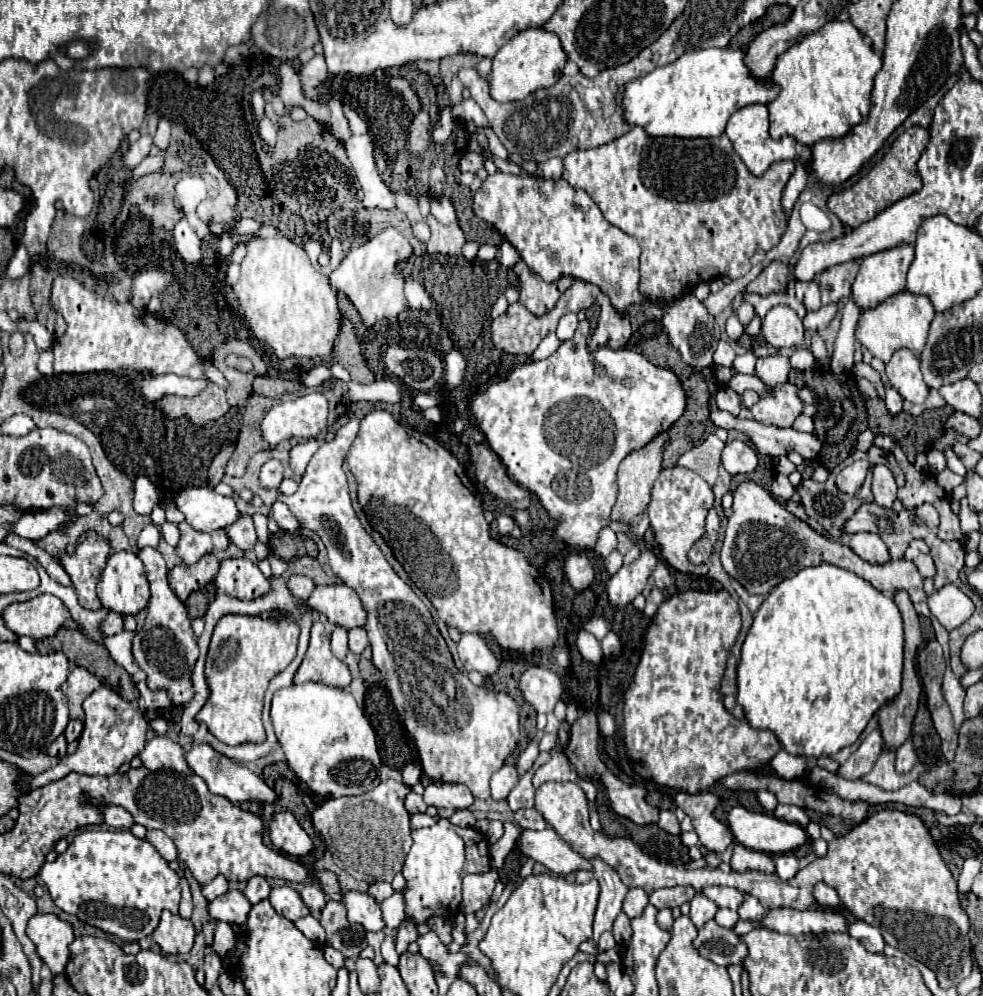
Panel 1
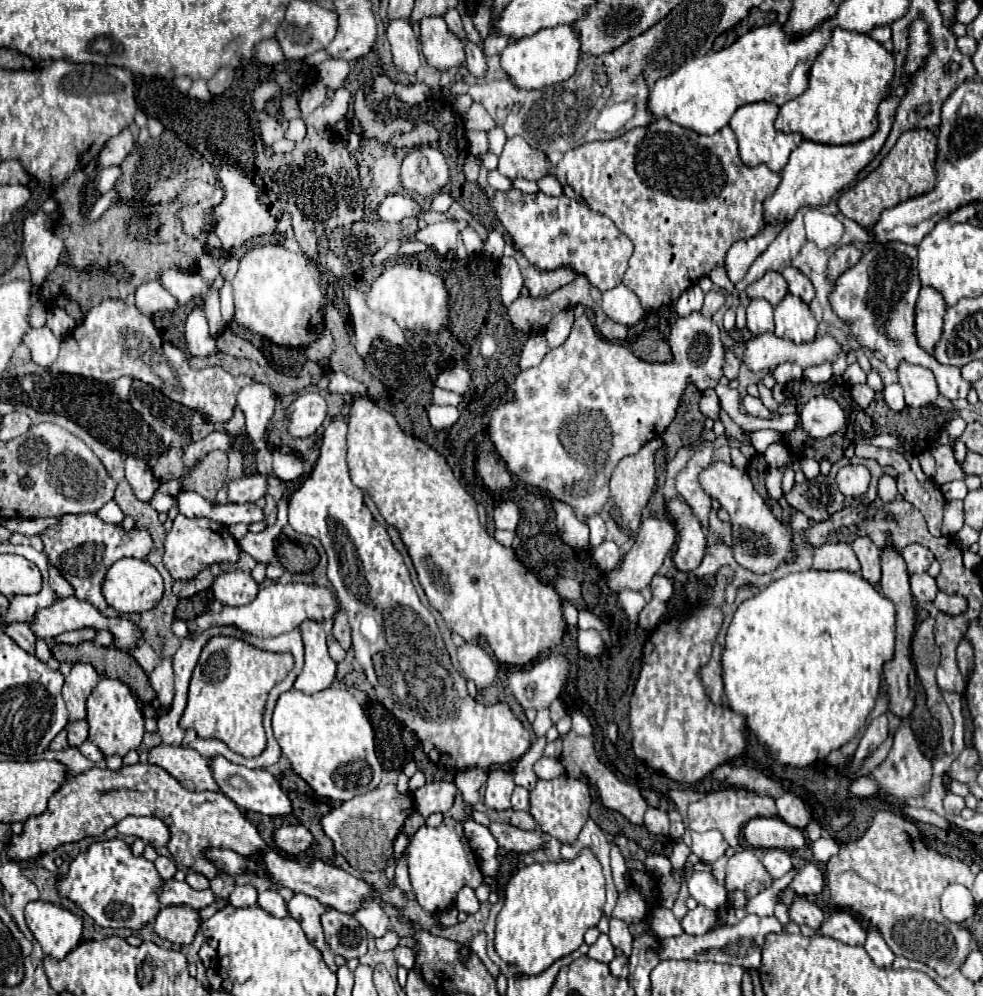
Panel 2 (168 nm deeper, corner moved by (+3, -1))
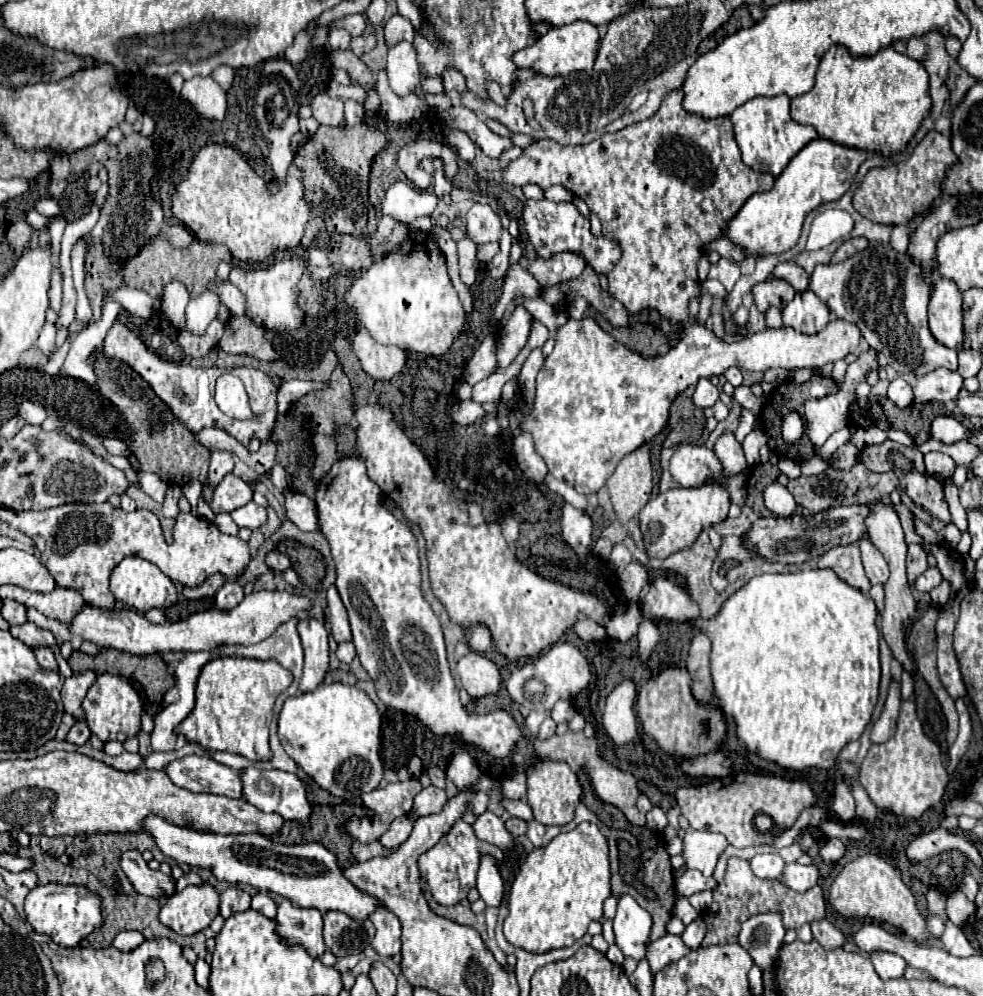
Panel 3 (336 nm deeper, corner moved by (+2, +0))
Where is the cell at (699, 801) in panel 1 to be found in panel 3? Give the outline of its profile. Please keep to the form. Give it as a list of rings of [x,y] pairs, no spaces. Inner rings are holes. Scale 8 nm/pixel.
[[[683,816],[679,818],[679,824],[685,830],[685,838],[683,838],[685,864],[689,868],[695,868],[695,870],[703,872],[705,876],[711,876],[721,852],[729,844],[727,838],[723,834],[717,834],[717,832],[693,830]]]

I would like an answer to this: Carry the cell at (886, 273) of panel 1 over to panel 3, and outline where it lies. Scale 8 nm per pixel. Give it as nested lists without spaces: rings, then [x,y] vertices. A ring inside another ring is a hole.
[[[869,244],[863,252],[855,254],[853,258],[845,262],[817,266],[815,272],[811,274],[809,288],[821,300],[825,300],[825,304],[837,318],[853,322],[861,330],[861,336],[867,340],[867,344],[873,350],[883,352],[887,356],[889,366],[893,366],[899,374],[911,372],[911,364],[917,376],[925,374],[925,366],[943,366],[947,370],[957,370],[957,352],[937,344],[937,340],[929,332],[929,326],[927,326],[929,284],[923,278],[921,266],[913,262],[909,254],[899,254],[889,244]]]

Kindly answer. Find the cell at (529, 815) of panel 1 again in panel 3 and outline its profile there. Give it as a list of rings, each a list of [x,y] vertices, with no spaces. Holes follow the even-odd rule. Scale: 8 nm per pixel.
[[[509,818],[509,820],[505,822],[505,826],[507,826],[507,830],[509,830],[513,836],[521,836],[521,834],[527,832],[527,822],[521,820],[521,818]]]

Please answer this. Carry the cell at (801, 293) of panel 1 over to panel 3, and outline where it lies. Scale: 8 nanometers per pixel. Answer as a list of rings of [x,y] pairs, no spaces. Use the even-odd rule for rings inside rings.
[[[793,260],[777,264],[773,270],[773,278],[787,280],[797,292],[805,292],[809,288],[809,274],[801,266],[797,266]]]

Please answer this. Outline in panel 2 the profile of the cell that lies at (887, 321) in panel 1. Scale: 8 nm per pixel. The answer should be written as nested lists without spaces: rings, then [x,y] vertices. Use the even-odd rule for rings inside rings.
[[[922,287],[916,305],[916,337],[920,347],[928,353],[934,351],[944,331],[946,301],[934,287]]]

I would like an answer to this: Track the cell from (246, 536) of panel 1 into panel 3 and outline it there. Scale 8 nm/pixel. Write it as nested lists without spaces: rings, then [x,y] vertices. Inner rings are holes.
[[[269,550],[267,556],[265,556],[265,562],[267,562],[267,566],[269,566],[273,572],[283,572],[285,568],[291,566],[289,558],[287,558],[285,554],[281,554],[279,550]]]

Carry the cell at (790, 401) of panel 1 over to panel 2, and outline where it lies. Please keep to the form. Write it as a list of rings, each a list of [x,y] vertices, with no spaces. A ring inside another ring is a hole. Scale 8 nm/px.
[[[746,395],[744,399],[742,399],[742,405],[744,405],[744,409],[750,413],[750,415],[754,415],[754,417],[774,417],[766,407],[764,407],[764,403],[758,399],[758,397],[750,397],[750,395]]]

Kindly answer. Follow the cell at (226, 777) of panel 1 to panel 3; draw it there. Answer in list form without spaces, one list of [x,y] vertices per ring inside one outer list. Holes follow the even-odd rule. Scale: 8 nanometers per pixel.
[[[249,766],[241,770],[241,784],[243,784],[243,798],[263,812],[275,812],[285,820],[305,820],[311,814],[311,804],[305,796],[303,782],[295,774],[283,770],[259,770],[255,766]]]

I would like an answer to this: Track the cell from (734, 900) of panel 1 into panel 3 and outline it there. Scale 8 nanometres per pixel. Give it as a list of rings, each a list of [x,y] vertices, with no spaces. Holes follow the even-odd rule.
[[[687,870],[675,884],[675,890],[683,896],[691,896],[691,894],[697,894],[697,892],[705,892],[705,890],[715,890],[717,888],[717,882],[713,876],[705,878],[699,870]]]

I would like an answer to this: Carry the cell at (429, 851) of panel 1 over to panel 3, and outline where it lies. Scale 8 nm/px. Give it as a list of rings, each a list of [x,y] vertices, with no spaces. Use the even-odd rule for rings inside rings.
[[[457,820],[453,824],[453,828],[427,852],[423,852],[419,856],[419,872],[421,878],[427,882],[429,892],[433,896],[433,900],[441,906],[453,906],[461,900],[467,898],[467,892],[475,886],[475,878],[477,878],[477,870],[479,870],[479,858],[481,854],[491,854],[497,856],[497,860],[503,860],[503,852],[487,842],[481,842],[475,834],[473,828],[469,824],[465,824],[463,820]]]

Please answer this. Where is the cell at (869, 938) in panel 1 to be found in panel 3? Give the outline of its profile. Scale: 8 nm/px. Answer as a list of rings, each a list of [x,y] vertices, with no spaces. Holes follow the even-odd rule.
[[[875,950],[871,954],[871,962],[875,966],[875,972],[883,980],[901,978],[903,972],[905,972],[905,960],[901,956],[897,956],[897,954],[889,954],[889,952],[883,952],[883,950]]]

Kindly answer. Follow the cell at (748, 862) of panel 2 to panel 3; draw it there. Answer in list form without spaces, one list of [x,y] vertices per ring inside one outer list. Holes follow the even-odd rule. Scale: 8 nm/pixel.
[[[729,858],[729,866],[725,872],[725,882],[717,892],[713,894],[713,906],[709,916],[705,916],[707,922],[707,934],[703,940],[705,946],[717,946],[717,944],[733,944],[737,942],[737,932],[743,920],[747,920],[753,914],[759,912],[769,912],[769,910],[781,910],[783,912],[783,922],[785,928],[799,928],[807,922],[813,922],[817,918],[825,916],[825,900],[823,892],[819,886],[807,890],[805,894],[795,894],[787,886],[783,886],[779,880],[763,880],[757,878],[749,866],[747,860],[743,858]]]

